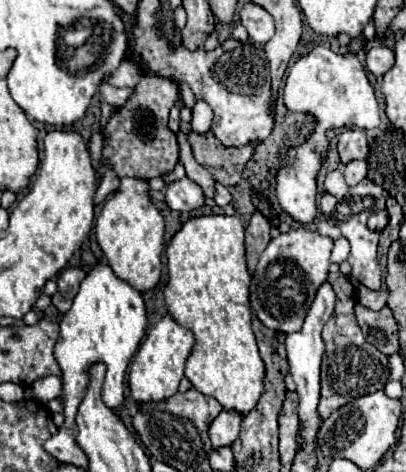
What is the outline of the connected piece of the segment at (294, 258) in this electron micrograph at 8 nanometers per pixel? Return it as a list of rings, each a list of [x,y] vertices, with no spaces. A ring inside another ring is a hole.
[[[306,226],[292,228],[290,232],[270,240],[268,248],[260,254],[260,260],[250,284],[250,306],[254,308],[254,314],[260,318],[260,322],[266,328],[272,328],[276,332],[286,332],[286,334],[302,328],[304,316],[308,314],[308,308],[316,296],[316,290],[320,288],[320,284],[328,280],[332,246],[334,246],[332,238],[322,236],[316,230]],[[294,266],[306,276],[294,276]],[[286,288],[294,288],[300,294],[286,294]]]

